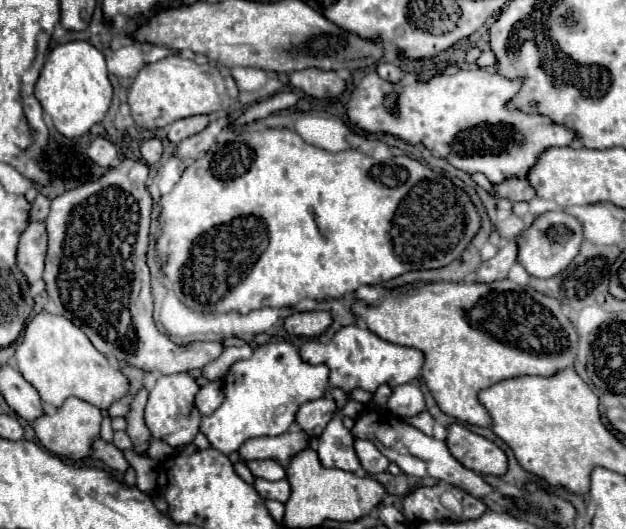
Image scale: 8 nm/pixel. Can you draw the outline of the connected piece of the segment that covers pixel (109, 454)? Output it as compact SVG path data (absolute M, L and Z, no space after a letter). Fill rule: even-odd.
M102 439L94 441L94 453L92 453L92 457L104 461L112 471L126 473L130 469L128 461L124 459L124 453L118 447L114 447L112 443L104 443Z

